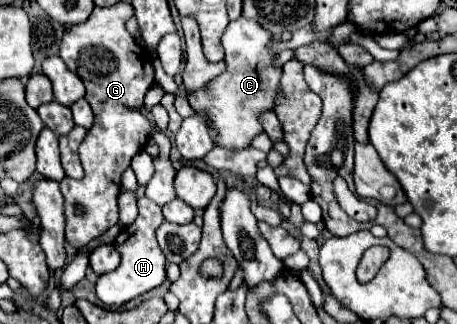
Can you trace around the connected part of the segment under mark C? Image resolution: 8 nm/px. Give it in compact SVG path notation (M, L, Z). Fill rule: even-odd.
M236 19L226 27L222 45L226 49L228 69L211 80L204 89L192 91L188 101L196 113L212 121L216 129L216 145L228 149L244 149L262 131L258 113L274 107L278 81L282 71L272 67L274 53L268 51L272 35L264 31L254 19Z

